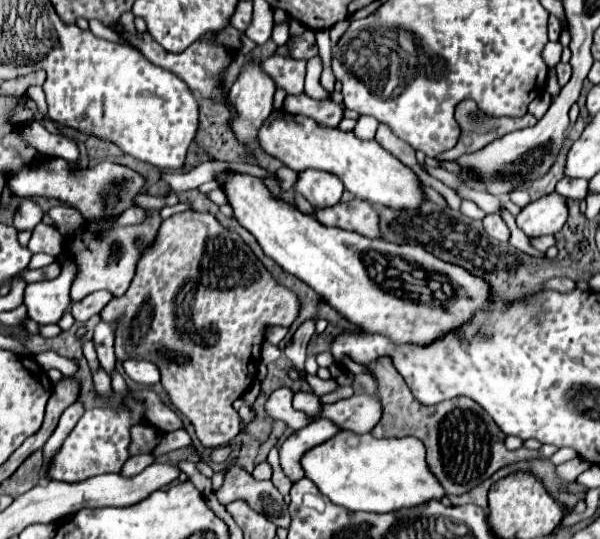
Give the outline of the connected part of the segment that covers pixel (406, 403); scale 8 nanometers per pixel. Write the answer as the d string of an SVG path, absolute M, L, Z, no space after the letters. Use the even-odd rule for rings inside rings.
M380 357L380 361L372 365L372 375L378 387L378 399L382 403L382 419L374 425L372 437L376 439L406 437L406 435L418 437L426 445L426 461L430 465L430 471L438 477L448 495L462 495L474 489L476 485L492 477L492 473L514 461L542 459L540 451L530 451L524 447L520 451L508 451L504 447L506 435L498 429L492 417L470 397L450 399L434 407L418 405L412 399L406 381L392 365L390 357Z

